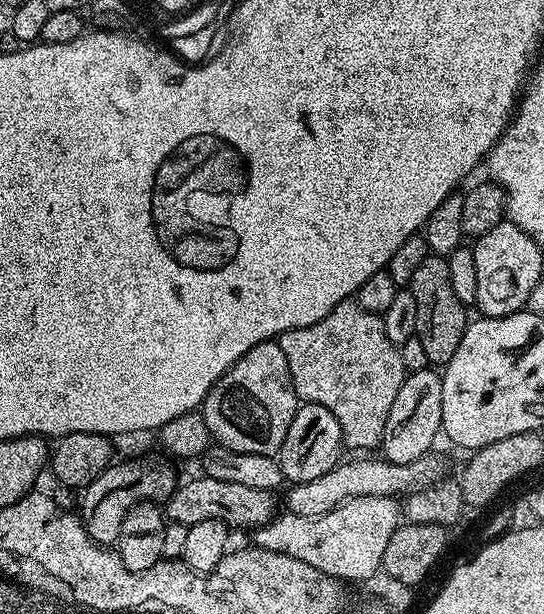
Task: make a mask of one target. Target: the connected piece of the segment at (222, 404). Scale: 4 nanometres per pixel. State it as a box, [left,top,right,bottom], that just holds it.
[200,340,300,455]

